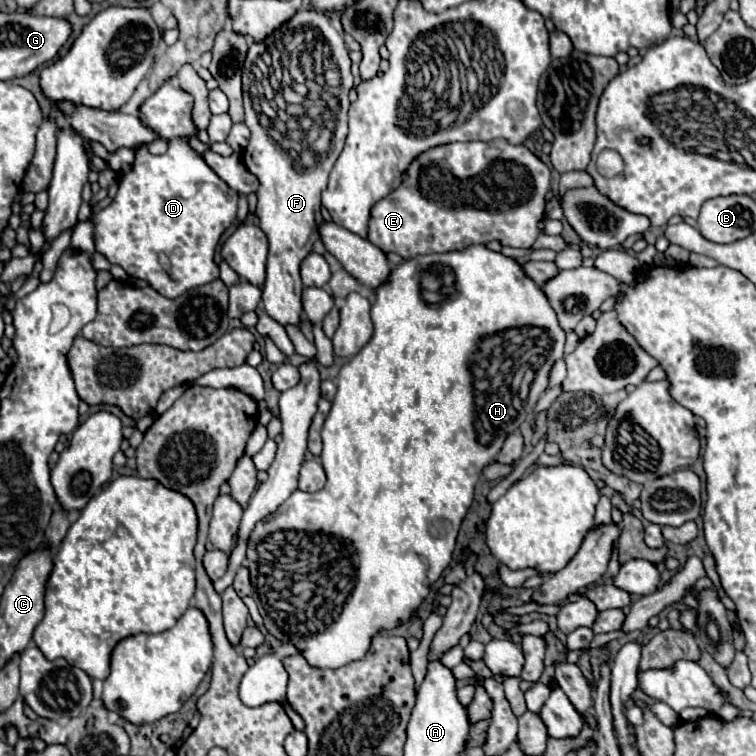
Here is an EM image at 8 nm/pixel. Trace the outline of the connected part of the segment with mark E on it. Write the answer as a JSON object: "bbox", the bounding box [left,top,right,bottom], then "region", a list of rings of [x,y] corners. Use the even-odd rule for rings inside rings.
{"bbox":[368,140,550,258],"region":[[[496,140],[492,144],[486,142],[454,142],[448,146],[438,146],[432,148],[428,152],[424,152],[422,156],[418,156],[410,168],[408,168],[408,178],[406,182],[396,188],[392,194],[388,194],[386,198],[382,198],[380,202],[374,204],[372,208],[372,218],[370,218],[370,230],[368,230],[368,240],[378,246],[382,252],[394,252],[402,258],[412,258],[416,254],[434,254],[434,252],[452,252],[452,250],[464,250],[472,244],[488,244],[490,240],[500,240],[504,246],[514,246],[514,248],[528,248],[536,242],[538,234],[540,234],[540,218],[544,214],[544,204],[546,204],[546,192],[550,190],[550,170],[548,166],[536,158],[526,146],[518,144],[512,146],[504,140]]]}

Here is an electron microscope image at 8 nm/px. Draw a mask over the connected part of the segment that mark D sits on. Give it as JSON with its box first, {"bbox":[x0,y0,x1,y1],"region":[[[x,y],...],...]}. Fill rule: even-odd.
{"bbox":[94,80,238,299],"region":[[[166,80],[152,96],[148,96],[142,104],[140,104],[140,118],[142,118],[142,122],[144,125],[151,128],[159,137],[166,137],[168,140],[168,150],[166,150],[166,154],[162,154],[162,156],[154,156],[154,154],[150,154],[148,152],[148,148],[146,146],[138,146],[136,150],[134,150],[134,162],[132,162],[132,168],[130,168],[130,172],[126,172],[126,174],[122,174],[120,176],[120,180],[118,180],[118,192],[116,192],[116,196],[114,196],[114,200],[112,200],[112,204],[108,206],[108,208],[104,208],[104,210],[100,210],[96,216],[94,216],[94,246],[96,246],[96,250],[98,252],[102,252],[112,264],[118,264],[118,266],[122,266],[130,276],[134,276],[134,278],[142,278],[142,280],[146,280],[150,286],[154,286],[158,292],[162,292],[164,296],[170,299],[177,298],[182,295],[182,292],[186,292],[186,290],[190,290],[190,288],[196,288],[196,286],[202,286],[202,284],[208,284],[208,282],[212,282],[212,280],[216,280],[218,278],[218,266],[214,264],[214,252],[216,252],[216,244],[218,244],[218,240],[220,240],[220,236],[222,236],[222,232],[234,222],[234,218],[236,218],[236,208],[238,208],[238,194],[204,162],[204,158],[188,144],[188,140],[192,138],[192,136],[196,136],[198,134],[198,130],[196,130],[196,124],[192,122],[192,96],[188,94],[188,92],[184,92],[184,90],[180,90],[178,86],[174,86],[172,84],[172,80]],[[160,252],[164,252],[166,256],[168,256],[168,260],[170,260],[170,276],[168,271],[160,264],[158,260],[158,254]]]}

